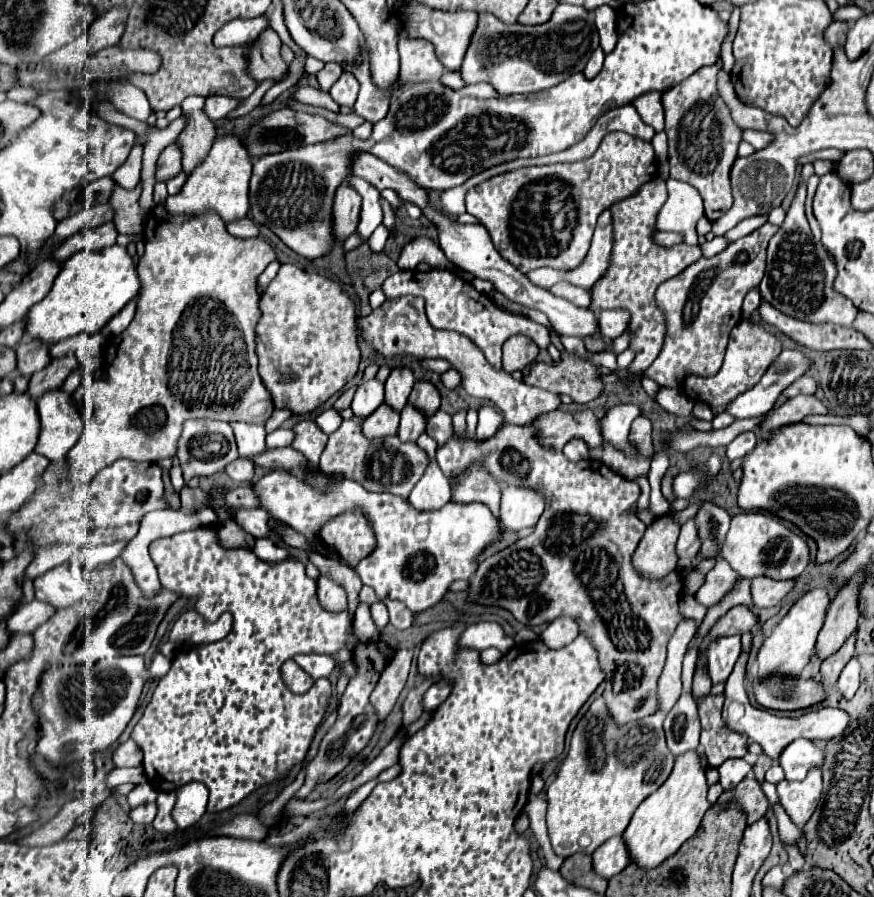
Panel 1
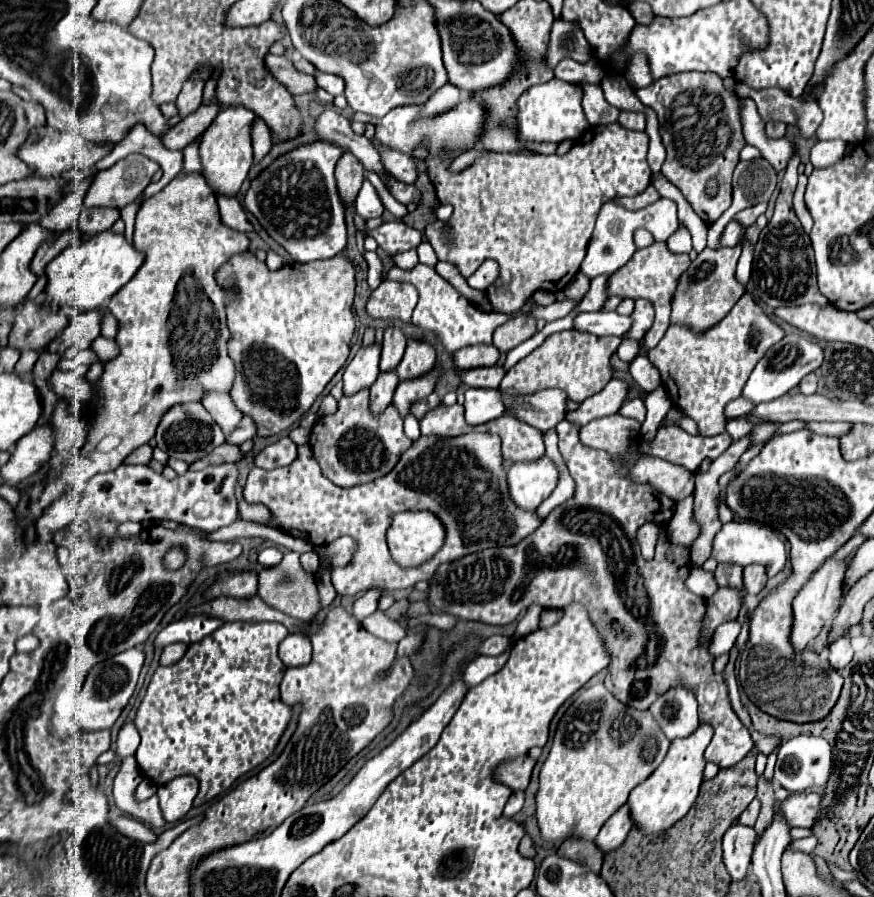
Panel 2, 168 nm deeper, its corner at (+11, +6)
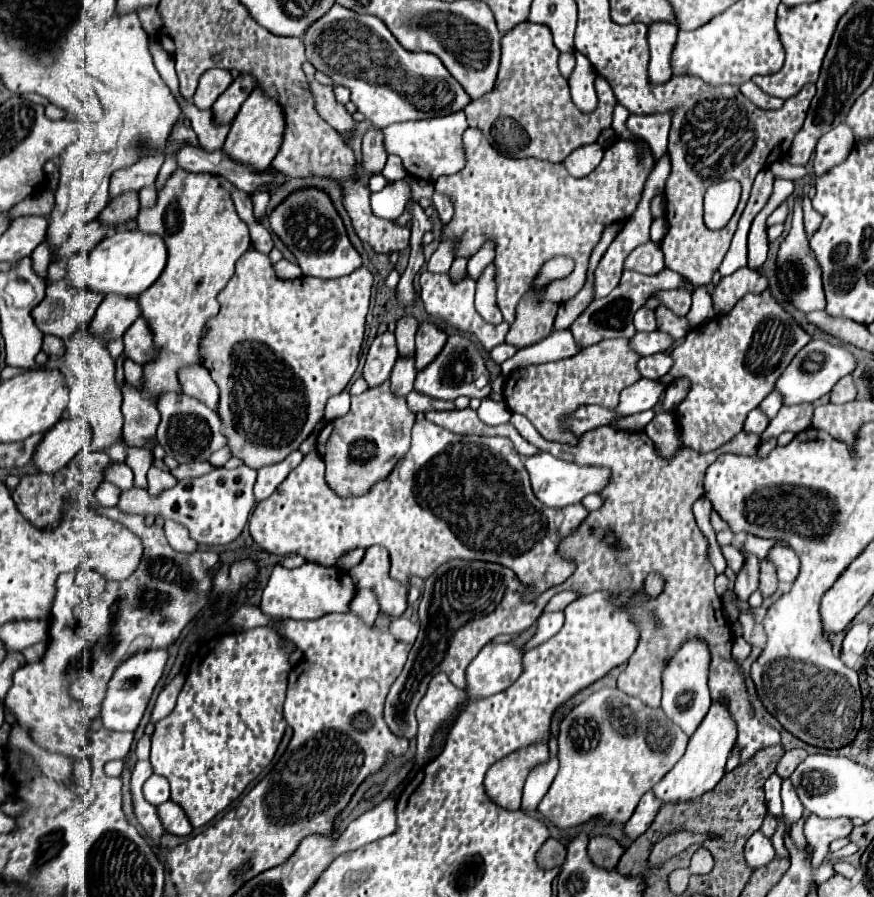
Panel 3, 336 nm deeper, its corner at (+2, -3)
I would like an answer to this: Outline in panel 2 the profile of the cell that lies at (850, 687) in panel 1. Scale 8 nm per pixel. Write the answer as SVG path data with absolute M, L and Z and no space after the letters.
M845 634L841 638L837 638L831 646L829 646L831 654L829 654L829 662L831 662L831 668L835 670L841 670L843 666L847 666L853 658L853 648L851 648L851 636Z

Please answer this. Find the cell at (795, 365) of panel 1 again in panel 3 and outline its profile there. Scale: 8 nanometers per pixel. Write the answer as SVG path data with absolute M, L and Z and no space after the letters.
M812 339L806 347L802 347L802 351L796 353L796 357L790 361L790 365L784 369L784 373L778 377L774 391L780 393L782 405L786 405L786 407L800 405L800 403L812 403L812 401L820 399L822 395L830 393L834 383L840 377L850 375L854 371L854 367L856 367L856 357L850 351L846 351L842 345Z

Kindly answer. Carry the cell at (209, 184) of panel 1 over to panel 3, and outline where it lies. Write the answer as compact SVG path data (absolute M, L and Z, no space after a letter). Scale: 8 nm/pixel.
M254 89L250 97L242 103L234 121L230 123L230 131L222 151L228 159L240 165L248 165L256 169L256 173L260 173L270 167L270 161L278 153L278 145L282 143L282 129L284 129L284 121L282 121L282 109L278 107L278 103L264 97L260 89Z

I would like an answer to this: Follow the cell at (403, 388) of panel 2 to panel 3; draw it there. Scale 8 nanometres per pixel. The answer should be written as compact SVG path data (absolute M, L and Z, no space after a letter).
M452 335L448 339L448 343L444 345L444 349L440 351L440 355L436 357L436 361L432 365L428 365L422 373L416 375L416 381L414 381L414 391L426 395L426 397L434 397L434 399L450 399L454 401L456 397L460 395L466 395L466 397L486 397L490 393L490 387L484 387L484 389L478 389L476 387L476 379L480 375L486 373L486 367L484 367L484 359L482 359L482 351L480 347L462 337L462 335Z

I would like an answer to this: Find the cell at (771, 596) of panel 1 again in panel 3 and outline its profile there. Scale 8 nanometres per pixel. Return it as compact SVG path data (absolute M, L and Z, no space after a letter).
M762 561L760 563L760 593L762 597L770 597L774 591L776 591L776 585L778 585L778 579L776 579L776 573L774 573L774 567L768 563L768 561Z

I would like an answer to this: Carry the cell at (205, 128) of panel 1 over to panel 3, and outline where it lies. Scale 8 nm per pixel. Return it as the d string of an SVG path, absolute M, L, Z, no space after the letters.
M208 69L206 73L202 73L202 77L198 81L198 89L192 97L194 105L198 109L210 109L212 103L218 99L218 95L222 95L230 83L232 83L232 77L228 71Z

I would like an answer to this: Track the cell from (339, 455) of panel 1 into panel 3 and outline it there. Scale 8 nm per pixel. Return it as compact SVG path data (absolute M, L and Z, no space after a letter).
M382 383L380 387L368 389L362 395L352 397L352 407L344 417L328 421L326 427L318 435L318 453L326 463L326 483L338 497L356 497L368 493L378 481L384 481L396 463L410 449L410 431L414 425L414 413L408 409L404 397L394 397L390 393L390 383Z

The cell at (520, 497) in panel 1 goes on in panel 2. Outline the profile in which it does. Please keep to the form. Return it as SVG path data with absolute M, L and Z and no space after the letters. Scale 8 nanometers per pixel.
M547 456L527 462L515 462L509 468L509 490L517 506L525 510L537 510L537 506L549 498L559 482L559 468Z

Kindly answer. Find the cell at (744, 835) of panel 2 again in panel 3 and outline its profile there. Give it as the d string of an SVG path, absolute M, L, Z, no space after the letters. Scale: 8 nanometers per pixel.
M756 831L744 847L744 859L750 869L758 869L768 865L774 859L774 847L768 837L764 837L760 831Z

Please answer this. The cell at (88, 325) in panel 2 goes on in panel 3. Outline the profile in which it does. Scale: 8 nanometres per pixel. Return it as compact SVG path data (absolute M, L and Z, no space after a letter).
M104 297L88 331L104 343L120 339L124 331L140 317L134 297Z

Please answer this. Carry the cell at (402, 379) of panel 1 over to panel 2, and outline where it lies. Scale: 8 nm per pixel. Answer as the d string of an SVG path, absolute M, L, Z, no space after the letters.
M389 326L385 330L383 352L381 352L381 372L389 372L389 370L397 368L397 364L403 358L405 344L407 344L407 338L405 338L405 334L399 328Z

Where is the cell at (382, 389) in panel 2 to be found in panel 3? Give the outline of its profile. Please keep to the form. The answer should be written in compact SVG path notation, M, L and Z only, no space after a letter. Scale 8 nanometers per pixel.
M398 359L392 375L390 375L390 389L396 397L406 397L412 391L416 379L416 369L414 369L414 359Z

